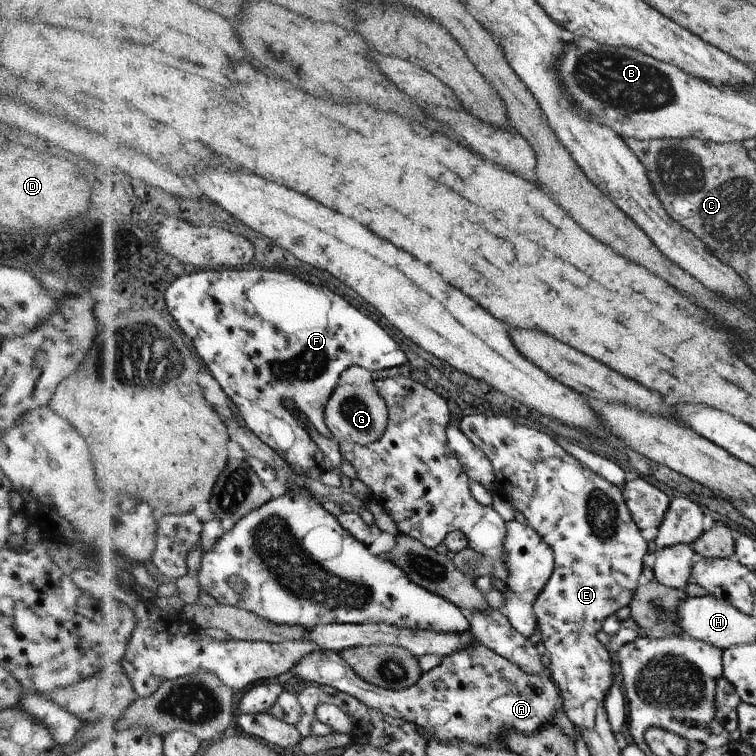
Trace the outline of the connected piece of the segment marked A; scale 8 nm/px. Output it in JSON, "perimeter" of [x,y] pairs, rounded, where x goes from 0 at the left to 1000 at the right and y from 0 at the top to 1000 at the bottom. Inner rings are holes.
{"perimeter":[[[627,847],[622,854],[616,854],[608,862],[598,862],[593,868],[585,869],[579,878],[566,882],[560,888],[554,901],[545,909],[532,913],[516,913],[484,902],[480,897],[466,886],[466,878],[454,866],[444,861],[423,860],[415,865],[407,865],[397,878],[392,878],[388,889],[392,890],[393,899],[413,902],[413,905],[434,905],[452,914],[470,921],[481,934],[500,939],[505,944],[538,952],[550,960],[552,964],[569,971],[569,979],[579,981],[622,981],[632,989],[657,991],[664,987],[664,971],[669,966],[683,966],[690,971],[704,971],[720,958],[734,958],[735,942],[746,939],[746,929],[741,926],[741,919],[735,907],[730,905],[728,894],[718,892],[698,892],[690,882],[683,881],[676,873],[665,866],[656,865],[644,854]]]}

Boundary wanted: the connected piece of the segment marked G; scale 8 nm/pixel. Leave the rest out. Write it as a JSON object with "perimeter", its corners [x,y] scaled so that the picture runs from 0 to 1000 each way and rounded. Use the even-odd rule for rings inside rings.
{"perimeter":[[[495,504],[481,511],[452,508],[439,521],[433,537],[431,558],[442,578],[450,583],[464,585],[475,589],[488,589],[501,583],[512,569],[516,556],[516,540],[495,513]]]}

